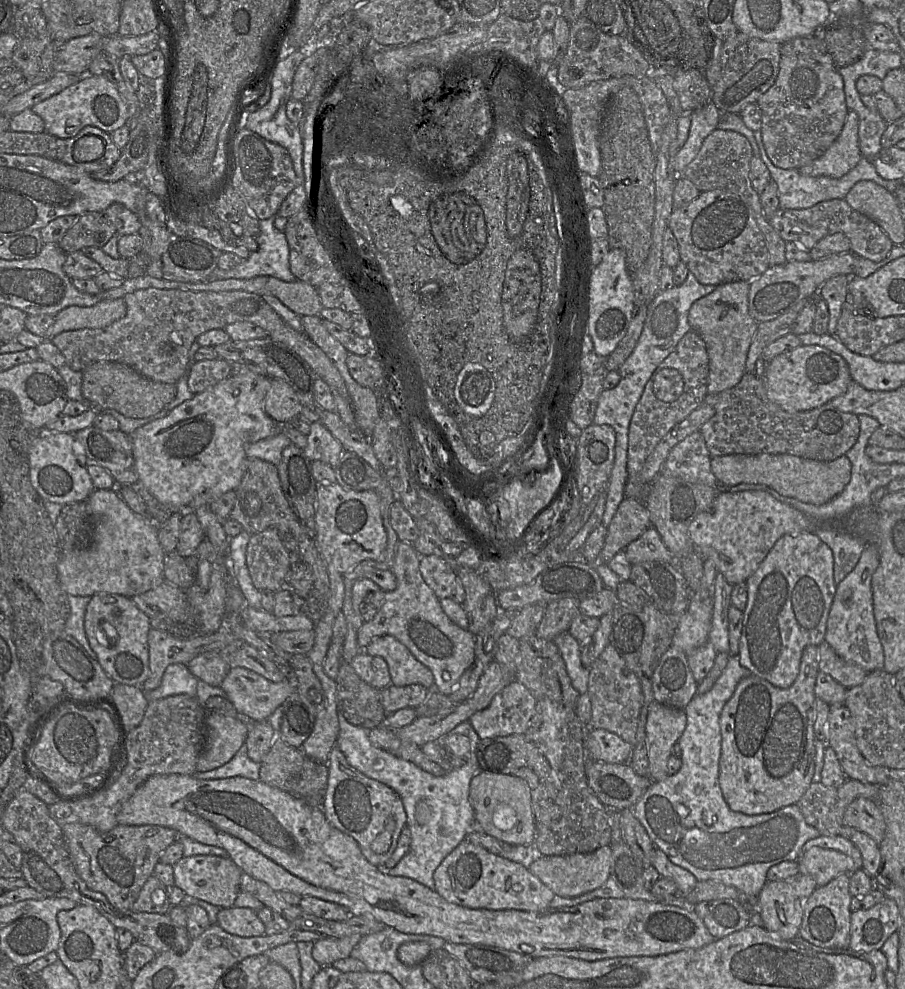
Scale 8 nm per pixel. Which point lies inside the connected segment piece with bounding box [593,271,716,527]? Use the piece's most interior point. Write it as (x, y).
(666, 323)

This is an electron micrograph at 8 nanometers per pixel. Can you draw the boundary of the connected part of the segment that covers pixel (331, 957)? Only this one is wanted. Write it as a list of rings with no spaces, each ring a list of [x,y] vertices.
[[[358,934],[345,937],[322,937],[314,942],[312,957],[322,967],[331,966],[335,961],[349,957],[361,938],[362,936]]]

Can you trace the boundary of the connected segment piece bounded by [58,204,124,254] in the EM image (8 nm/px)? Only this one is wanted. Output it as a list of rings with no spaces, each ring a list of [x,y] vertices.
[[[112,204],[99,212],[84,213],[58,242],[66,253],[86,247],[102,248],[117,232],[117,217],[124,209],[121,204]]]

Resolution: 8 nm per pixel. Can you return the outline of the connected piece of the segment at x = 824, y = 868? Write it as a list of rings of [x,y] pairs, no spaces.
[[[821,847],[803,851],[797,859],[799,873],[812,876],[817,886],[824,886],[841,874],[853,870],[852,859],[842,852]]]

